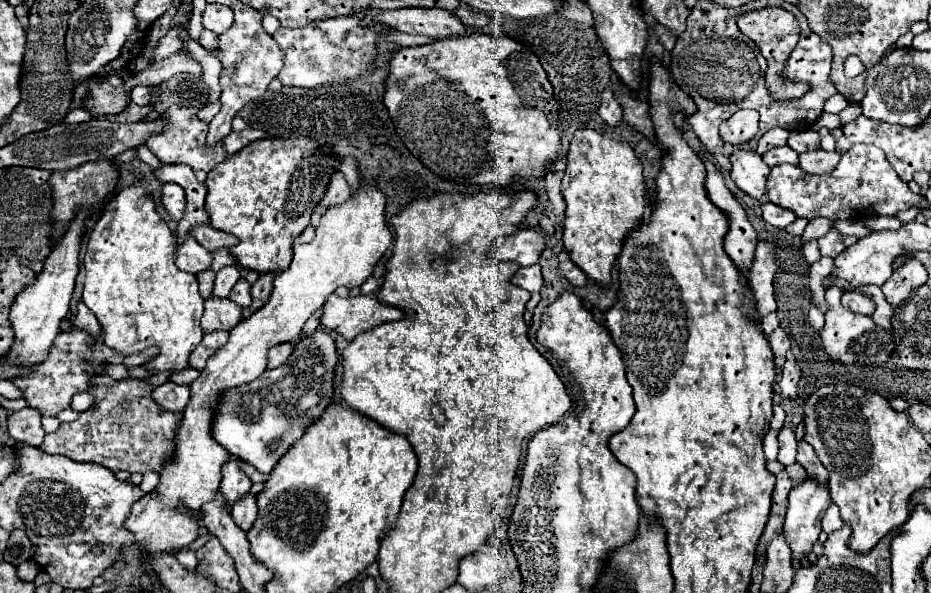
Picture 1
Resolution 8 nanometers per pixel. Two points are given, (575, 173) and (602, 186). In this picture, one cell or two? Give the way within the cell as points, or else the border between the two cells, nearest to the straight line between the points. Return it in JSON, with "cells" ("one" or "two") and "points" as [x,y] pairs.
{"cells":"one","points":[[577,166],[586,168],[586,182]]}

